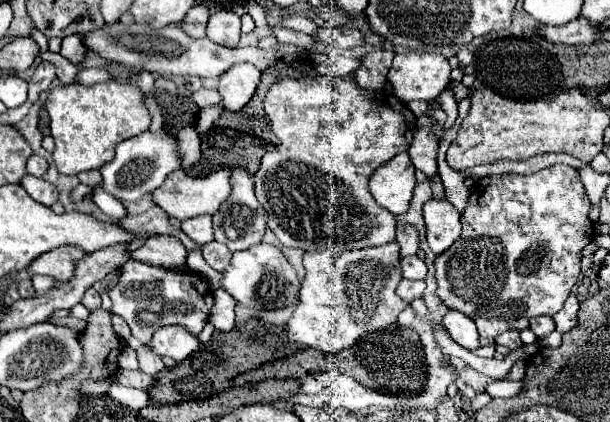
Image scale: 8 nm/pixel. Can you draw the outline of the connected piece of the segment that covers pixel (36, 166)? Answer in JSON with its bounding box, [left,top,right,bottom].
[27,156,49,176]

